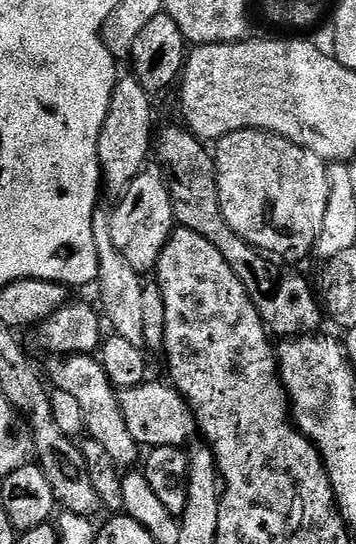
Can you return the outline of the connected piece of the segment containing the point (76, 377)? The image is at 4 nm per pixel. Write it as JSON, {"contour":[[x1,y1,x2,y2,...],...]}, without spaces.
{"contour":[[67,354,53,356,48,360,48,381,56,389,68,392,78,402,83,411,85,434,99,440,117,467,136,467,143,454,142,447,138,446,135,436,131,436,131,431,127,429,127,420,123,420,123,408,117,399,119,391,111,384,111,380,107,380,107,372,103,372,100,361,91,354]]}

